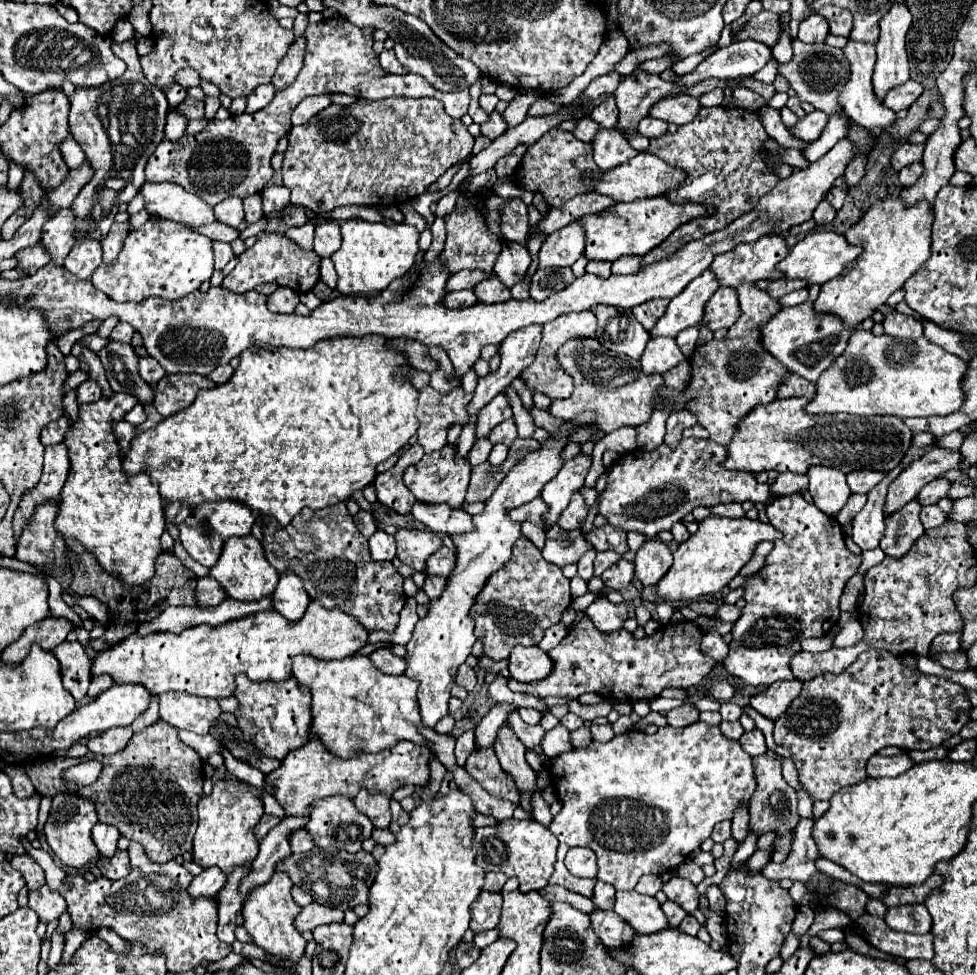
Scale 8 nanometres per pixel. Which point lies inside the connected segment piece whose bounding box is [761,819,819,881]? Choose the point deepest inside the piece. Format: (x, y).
(799, 865)

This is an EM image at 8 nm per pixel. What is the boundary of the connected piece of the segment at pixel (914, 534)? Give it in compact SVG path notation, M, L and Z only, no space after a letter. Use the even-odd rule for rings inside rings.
M913 499L905 503L899 511L887 515L885 519L887 531L881 539L881 549L887 555L893 557L905 555L915 545L915 541L925 533L919 521L919 511L921 511L921 503L919 499Z

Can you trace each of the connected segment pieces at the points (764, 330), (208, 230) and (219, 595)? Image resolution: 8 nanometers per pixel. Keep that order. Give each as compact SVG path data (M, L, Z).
M805 301L801 305L781 309L761 327L759 335L763 347L789 371L805 377L807 381L817 381L829 363L833 363L833 359L845 351L851 331L845 331L841 321L833 319L833 315L817 315L813 311L813 303Z
M209 223L209 225L201 225L201 227L195 227L195 231L197 233L203 233L205 237L209 237L209 239L217 239L217 241L227 241L227 243L231 243L231 241L235 241L239 235L241 235L241 231L237 231L237 229L231 229L231 227L227 227L227 225L221 225L221 223Z
M201 577L197 581L197 589L195 589L195 599L199 607L211 607L217 605L225 599L225 591L221 589L221 585L211 579L211 577Z

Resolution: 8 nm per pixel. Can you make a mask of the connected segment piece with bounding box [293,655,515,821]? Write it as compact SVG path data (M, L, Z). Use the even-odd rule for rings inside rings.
M299 655L297 659L293 659L293 675L299 681L299 685L311 691L313 733L319 737L319 741L327 747L331 755L349 759L357 757L359 753L383 751L385 747L393 747L393 743L399 743L401 739L413 741L419 746L429 747L439 757L445 769L453 775L457 787L461 787L461 793L473 799L473 805L479 813L491 815L499 821L513 817L513 803L491 799L491 795L485 793L483 787L477 781L473 781L463 767L457 765L453 755L455 737L451 733L439 735L435 729L421 725L415 697L415 691L419 687L417 681L405 675L385 675L379 669L375 669L375 665L363 655L347 657L341 661L321 661Z

